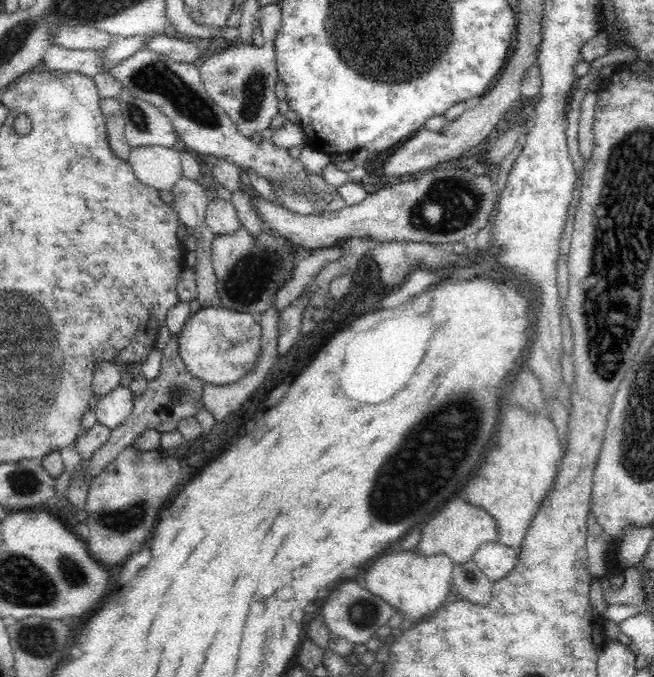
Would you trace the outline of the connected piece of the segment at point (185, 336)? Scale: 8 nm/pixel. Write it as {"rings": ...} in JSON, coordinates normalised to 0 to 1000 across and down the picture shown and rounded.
{"rings":[[[343,453],[315,455],[292,464],[274,492],[274,518],[284,544],[312,566],[339,570],[376,555],[399,518],[399,483],[382,464]]]}

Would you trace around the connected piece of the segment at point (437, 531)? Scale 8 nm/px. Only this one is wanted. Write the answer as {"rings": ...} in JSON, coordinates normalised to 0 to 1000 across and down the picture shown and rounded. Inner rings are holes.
{"rings":[[[688,739],[667,762],[651,768],[645,775],[644,796],[638,804],[636,815],[641,821],[670,821],[679,818],[696,833],[722,829],[734,806],[761,799],[758,773],[737,750],[725,749],[713,739]]]}

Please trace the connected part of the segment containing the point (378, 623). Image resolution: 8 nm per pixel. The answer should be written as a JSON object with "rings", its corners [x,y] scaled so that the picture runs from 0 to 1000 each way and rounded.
{"rings":[[[544,860],[520,863],[492,895],[492,917],[508,942],[524,942],[538,951],[560,951],[567,942],[587,938],[593,916],[604,907],[602,897],[569,879]]]}

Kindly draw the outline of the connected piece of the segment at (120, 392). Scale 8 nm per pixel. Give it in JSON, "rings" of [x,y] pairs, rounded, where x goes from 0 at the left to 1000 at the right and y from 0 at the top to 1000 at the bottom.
{"rings":[[[180,570],[171,582],[150,591],[147,600],[147,620],[173,637],[180,632],[202,609],[203,586],[197,573]]]}

